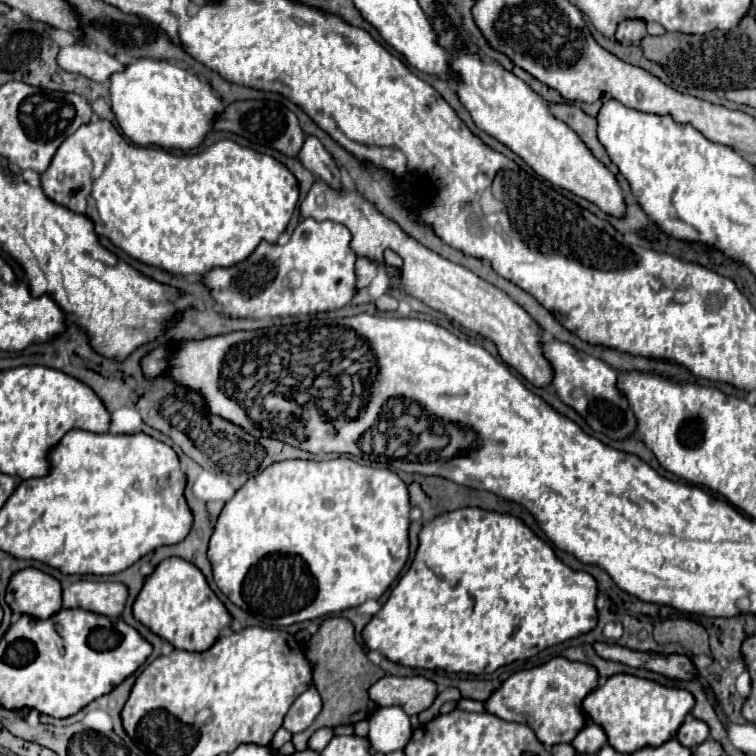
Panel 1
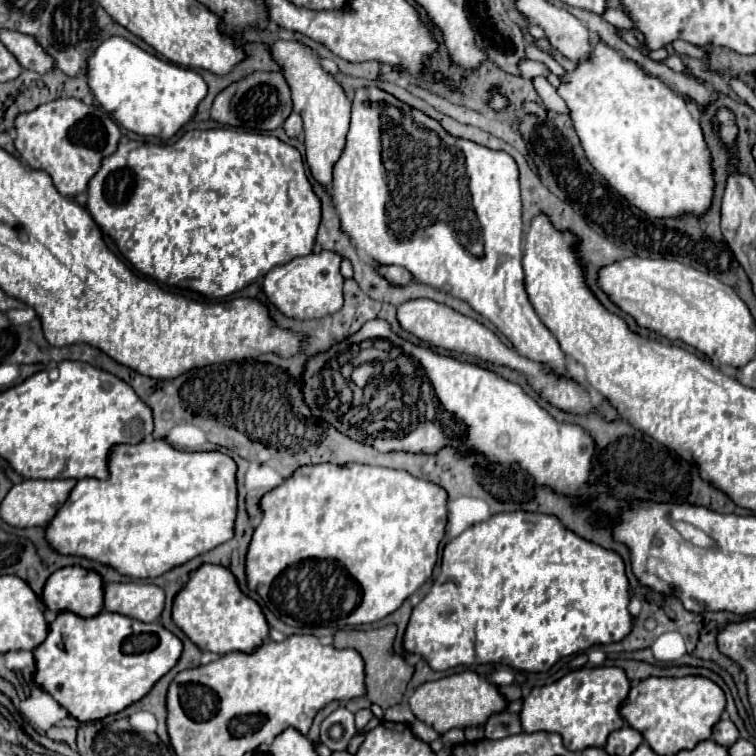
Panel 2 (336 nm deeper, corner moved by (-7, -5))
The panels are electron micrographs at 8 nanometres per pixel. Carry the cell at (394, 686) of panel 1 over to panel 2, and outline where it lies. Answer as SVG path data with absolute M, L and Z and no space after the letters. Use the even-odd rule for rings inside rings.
M473 671L453 673L449 677L423 683L409 697L409 707L415 713L415 717L419 721L431 725L439 735L445 735L453 727L463 729L463 727L473 727L473 725L485 725L487 717L503 711L505 705L507 705L507 701L501 697L499 689L495 685L491 685L485 677L481 677Z

